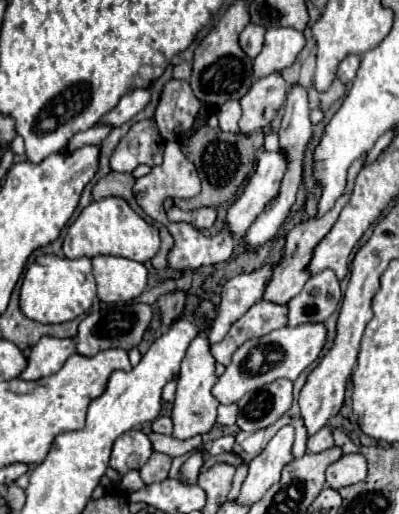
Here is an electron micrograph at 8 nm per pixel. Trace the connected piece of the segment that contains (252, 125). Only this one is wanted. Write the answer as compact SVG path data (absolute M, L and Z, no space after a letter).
M274 72L266 78L260 78L252 84L252 88L240 98L242 118L240 118L240 132L250 136L254 132L266 130L274 120L276 112L284 104L288 84L284 78Z

